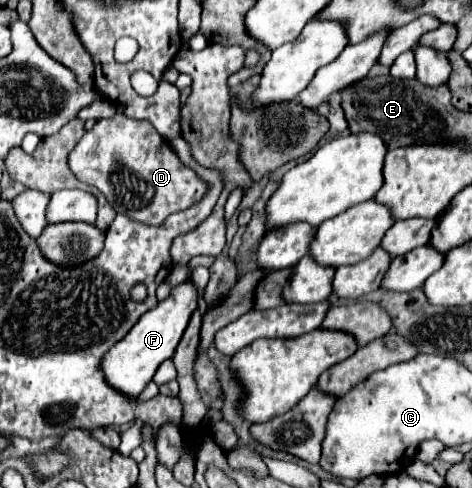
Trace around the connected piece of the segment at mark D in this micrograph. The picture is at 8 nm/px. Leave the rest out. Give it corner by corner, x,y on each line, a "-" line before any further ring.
121,113
97,121
81,137
69,153
69,169
79,181
97,187
115,213
145,225
161,225
171,213
187,209
205,193
205,183
179,161
169,141
149,121
135,121

